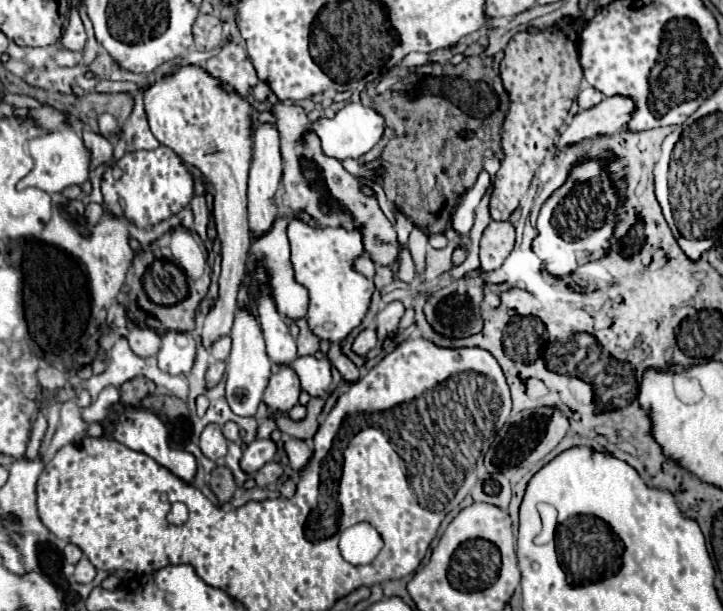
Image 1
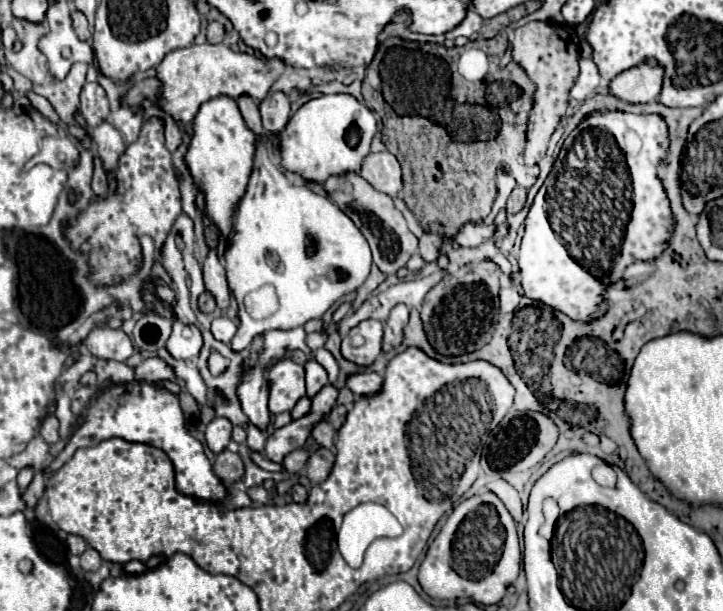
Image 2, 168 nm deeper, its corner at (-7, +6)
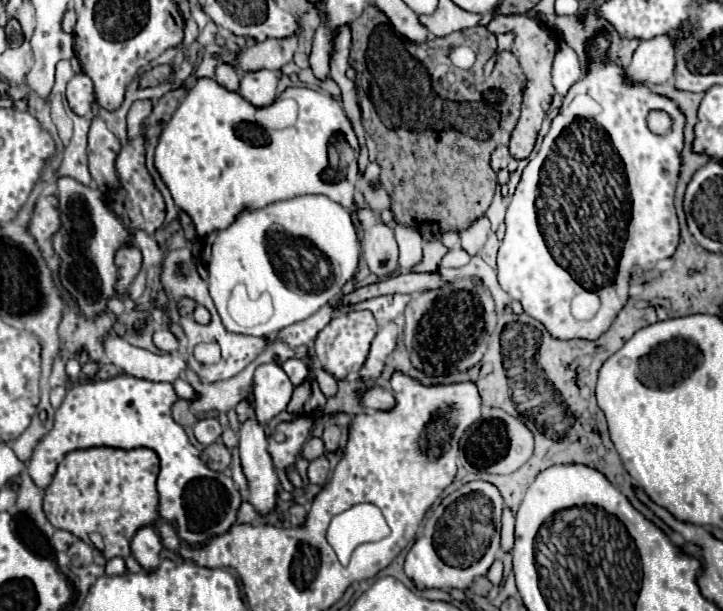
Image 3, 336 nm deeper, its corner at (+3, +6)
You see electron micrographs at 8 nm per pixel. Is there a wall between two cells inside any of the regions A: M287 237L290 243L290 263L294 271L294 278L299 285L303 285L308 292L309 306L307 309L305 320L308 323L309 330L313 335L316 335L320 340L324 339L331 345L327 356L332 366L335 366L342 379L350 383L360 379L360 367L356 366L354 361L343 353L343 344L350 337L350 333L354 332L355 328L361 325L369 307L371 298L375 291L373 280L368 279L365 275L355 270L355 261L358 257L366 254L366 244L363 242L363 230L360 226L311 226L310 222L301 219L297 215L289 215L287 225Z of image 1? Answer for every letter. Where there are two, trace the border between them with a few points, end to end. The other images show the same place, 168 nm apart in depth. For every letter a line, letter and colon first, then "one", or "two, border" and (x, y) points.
A: one

